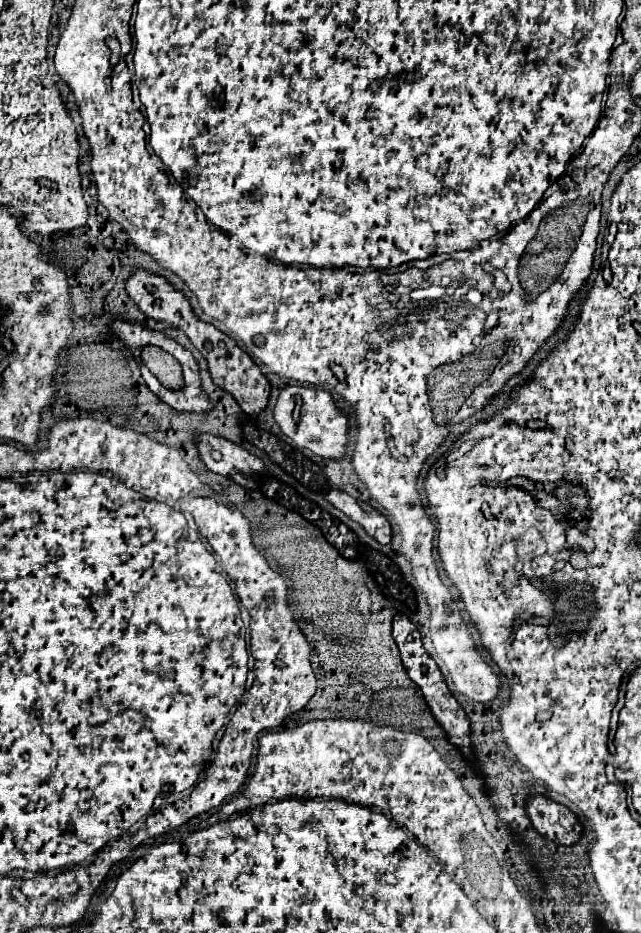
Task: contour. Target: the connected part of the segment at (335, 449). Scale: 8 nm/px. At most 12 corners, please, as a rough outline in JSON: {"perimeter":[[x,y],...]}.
{"perimeter":[[290,385],[274,419],[298,447],[344,459],[348,417],[328,391]]}

